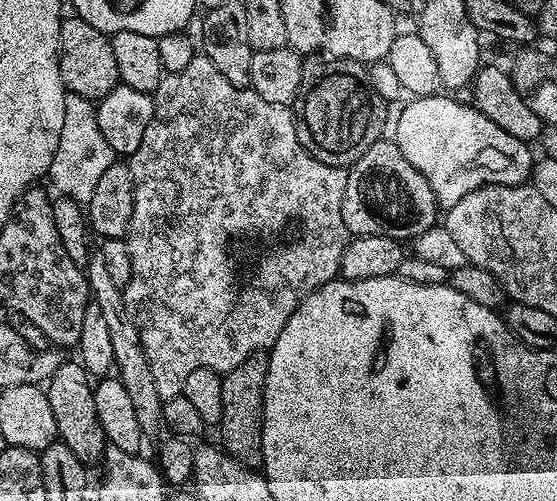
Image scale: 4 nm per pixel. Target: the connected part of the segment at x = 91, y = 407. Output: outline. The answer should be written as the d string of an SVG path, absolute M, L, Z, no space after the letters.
M63 360L54 368L49 381L45 382L44 392L49 405L52 406L52 415L56 418L57 440L63 441L80 459L83 465L93 467L101 462L106 455L107 440L104 427L100 427L100 419L96 415L96 399L94 398L94 385L92 378L77 360Z

